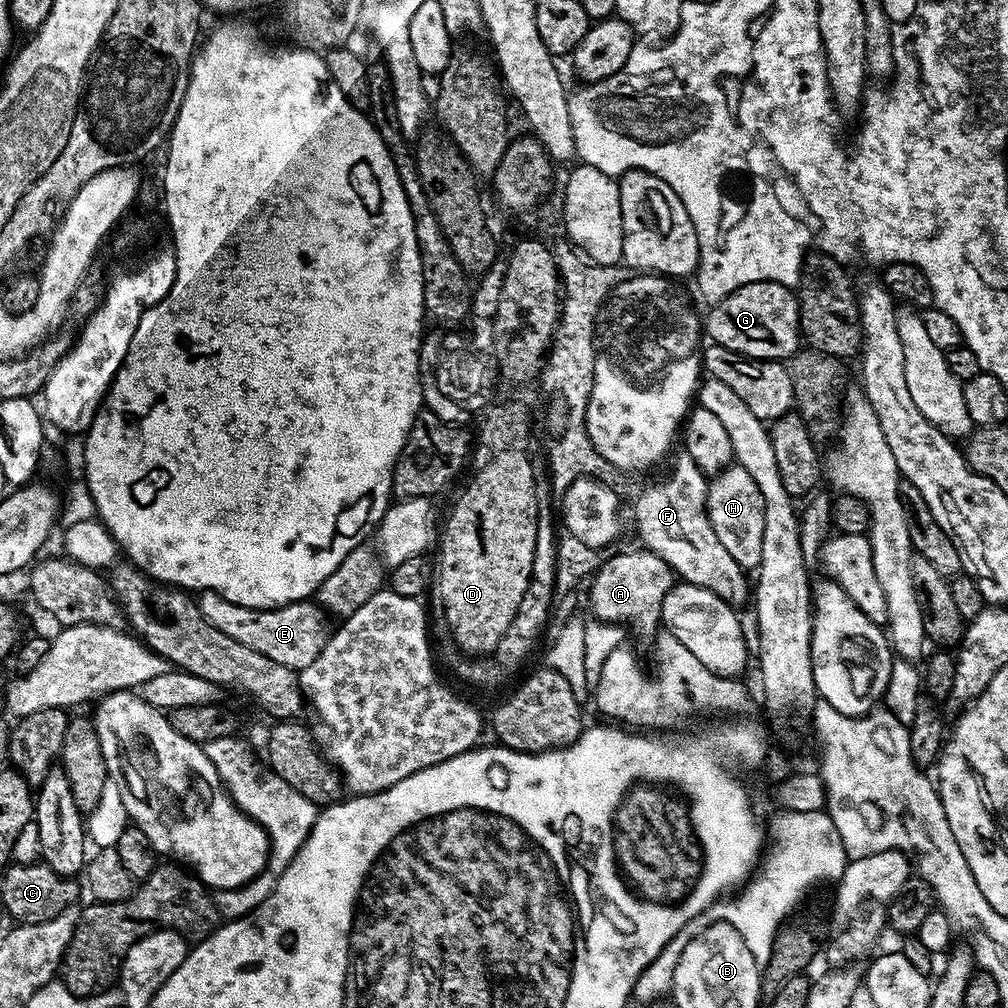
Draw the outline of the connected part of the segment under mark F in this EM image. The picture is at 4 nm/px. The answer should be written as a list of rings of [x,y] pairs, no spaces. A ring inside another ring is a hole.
[[[687,453],[679,454],[670,474],[646,489],[636,500],[634,516],[643,542],[641,545],[658,554],[685,583],[710,589],[727,604],[740,608],[750,598],[749,575],[731,557],[710,524],[707,475]]]

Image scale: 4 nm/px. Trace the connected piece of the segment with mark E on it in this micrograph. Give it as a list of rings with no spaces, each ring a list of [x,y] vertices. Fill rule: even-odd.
[[[205,592],[199,597],[198,603],[200,614],[218,630],[222,630],[222,634],[230,634],[230,638],[242,642],[242,646],[250,646],[258,650],[258,654],[266,654],[266,658],[287,668],[299,670],[310,666],[310,662],[322,654],[330,635],[329,617],[319,603],[311,599],[283,604],[281,608],[258,609],[230,602],[217,592]]]

